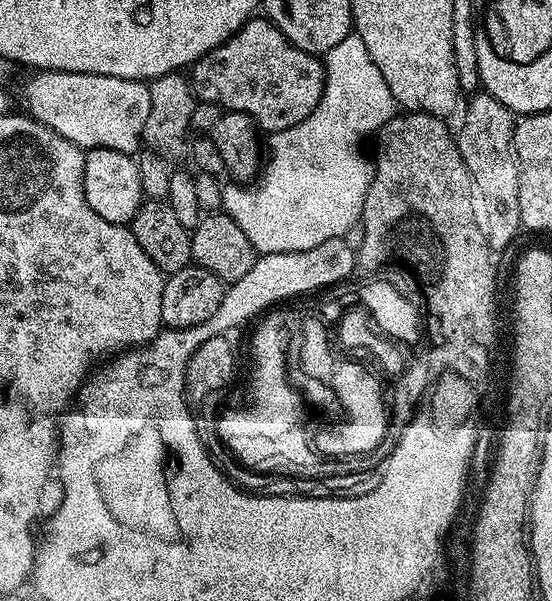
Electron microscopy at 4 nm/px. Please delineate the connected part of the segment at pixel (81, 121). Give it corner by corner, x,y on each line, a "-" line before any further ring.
39,70
29,76
32,77
24,84
24,104
28,107
25,109
27,115
39,124
53,128
62,134
62,138
85,150
105,148
132,154
141,147
143,126
146,124
146,114
150,111
150,90
145,81

